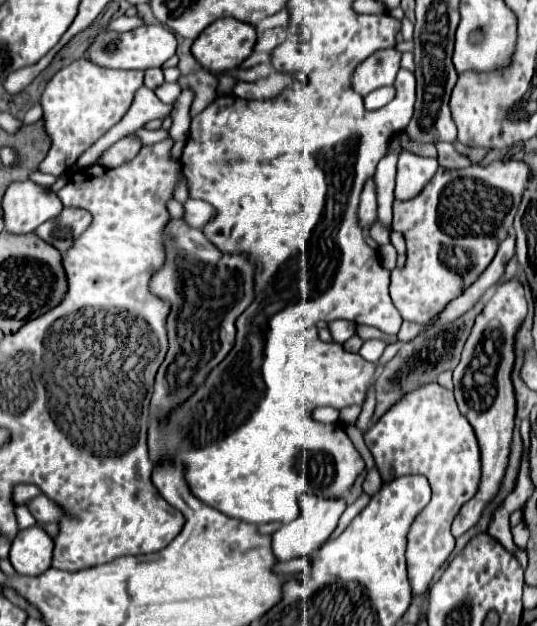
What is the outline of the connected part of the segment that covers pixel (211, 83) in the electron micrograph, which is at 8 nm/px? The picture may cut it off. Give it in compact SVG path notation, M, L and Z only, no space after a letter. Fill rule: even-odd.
M196 70L196 72L190 72L190 74L182 74L178 78L178 84L180 84L182 90L190 88L194 92L194 102L192 102L192 108L190 108L190 116L200 114L216 98L218 80L216 80L216 76L212 76L206 70Z

